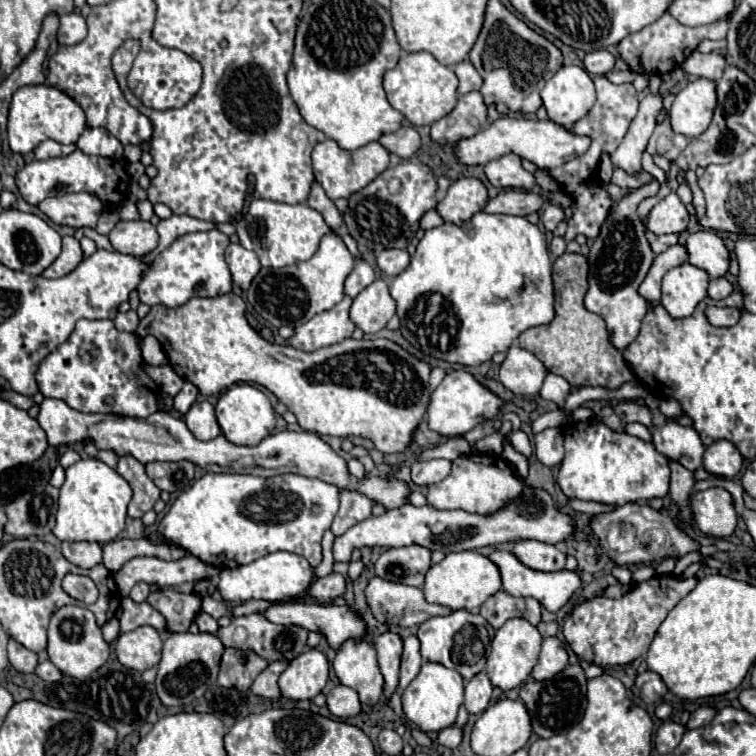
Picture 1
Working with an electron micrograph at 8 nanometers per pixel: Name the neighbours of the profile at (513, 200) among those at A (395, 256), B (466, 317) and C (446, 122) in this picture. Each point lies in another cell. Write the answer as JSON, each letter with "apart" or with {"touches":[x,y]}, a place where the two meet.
{"A":"apart","B":{"touches":[503,213]},"C":"apart"}

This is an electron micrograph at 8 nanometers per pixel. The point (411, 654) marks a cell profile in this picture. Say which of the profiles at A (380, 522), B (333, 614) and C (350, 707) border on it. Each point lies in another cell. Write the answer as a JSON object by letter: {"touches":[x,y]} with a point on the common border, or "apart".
{"A":"apart","B":"apart","C":"apart"}

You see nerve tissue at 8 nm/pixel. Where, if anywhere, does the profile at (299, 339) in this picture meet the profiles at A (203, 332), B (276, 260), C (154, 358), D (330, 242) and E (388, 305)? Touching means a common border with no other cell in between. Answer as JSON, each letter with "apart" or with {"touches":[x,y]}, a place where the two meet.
{"A":{"touches":[318,348]},"B":"apart","C":"apart","D":{"touches":[320,312]},"E":{"touches":[349,315]}}

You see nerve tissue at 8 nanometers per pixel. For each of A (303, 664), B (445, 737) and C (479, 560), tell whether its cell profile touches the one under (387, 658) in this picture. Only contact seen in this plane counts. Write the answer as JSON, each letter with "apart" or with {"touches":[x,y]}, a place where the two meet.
{"A":"apart","B":"apart","C":"apart"}

